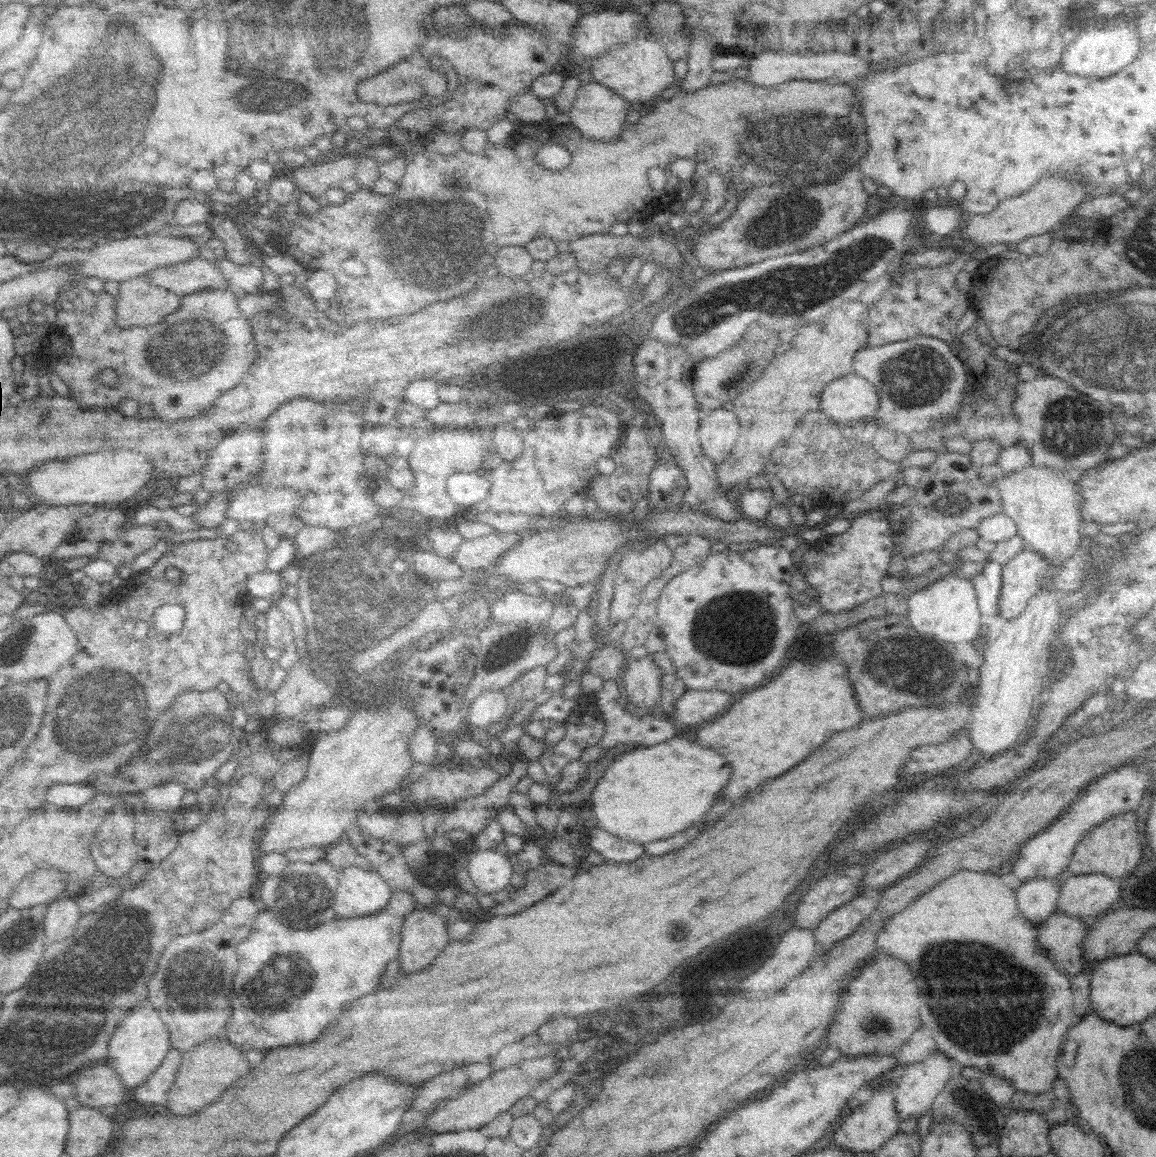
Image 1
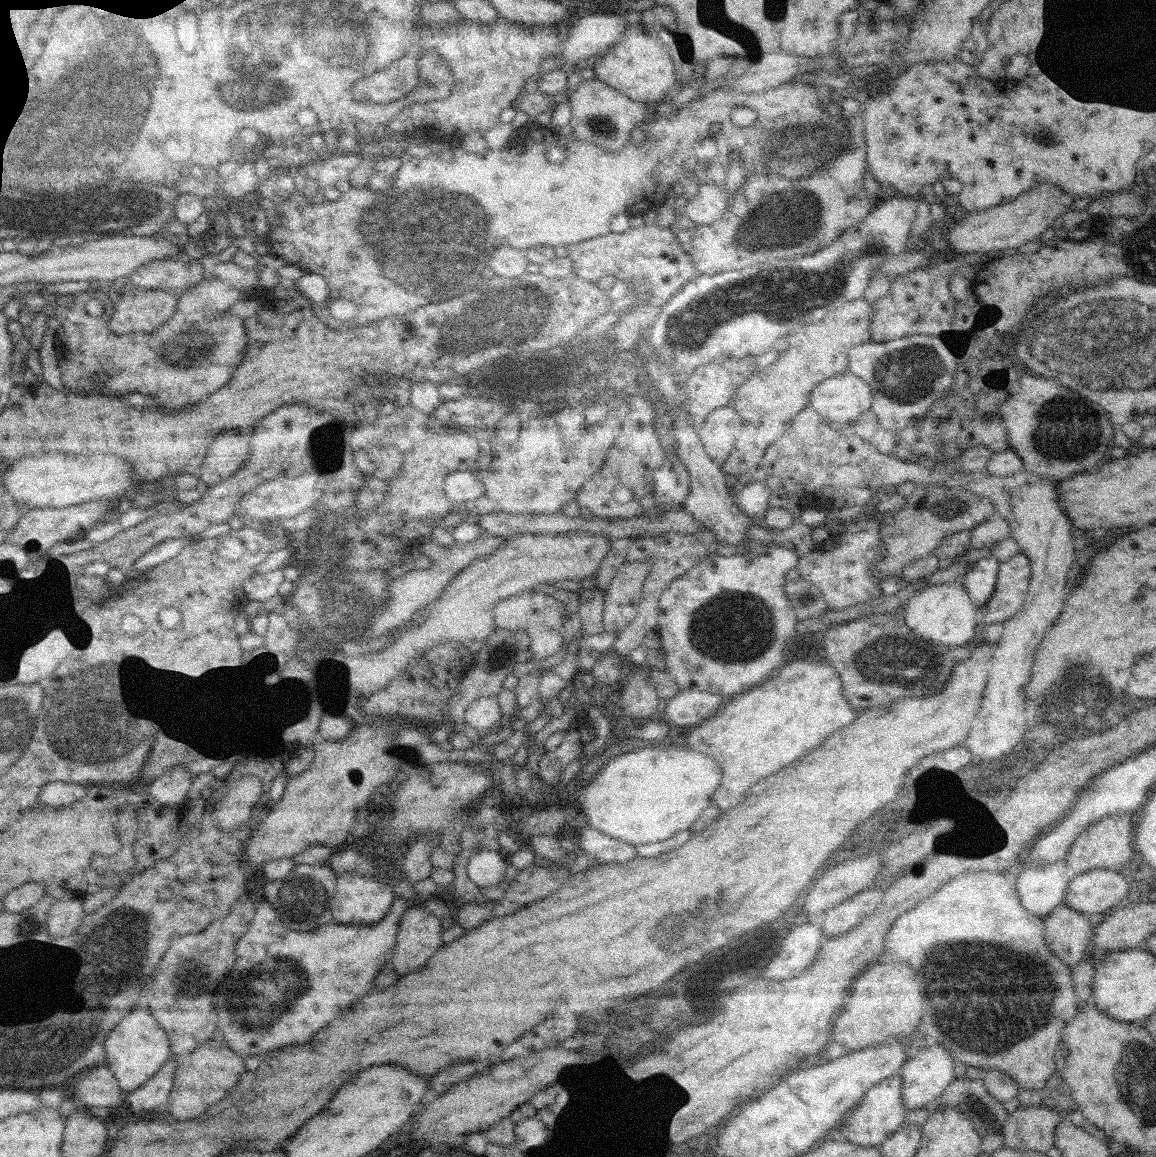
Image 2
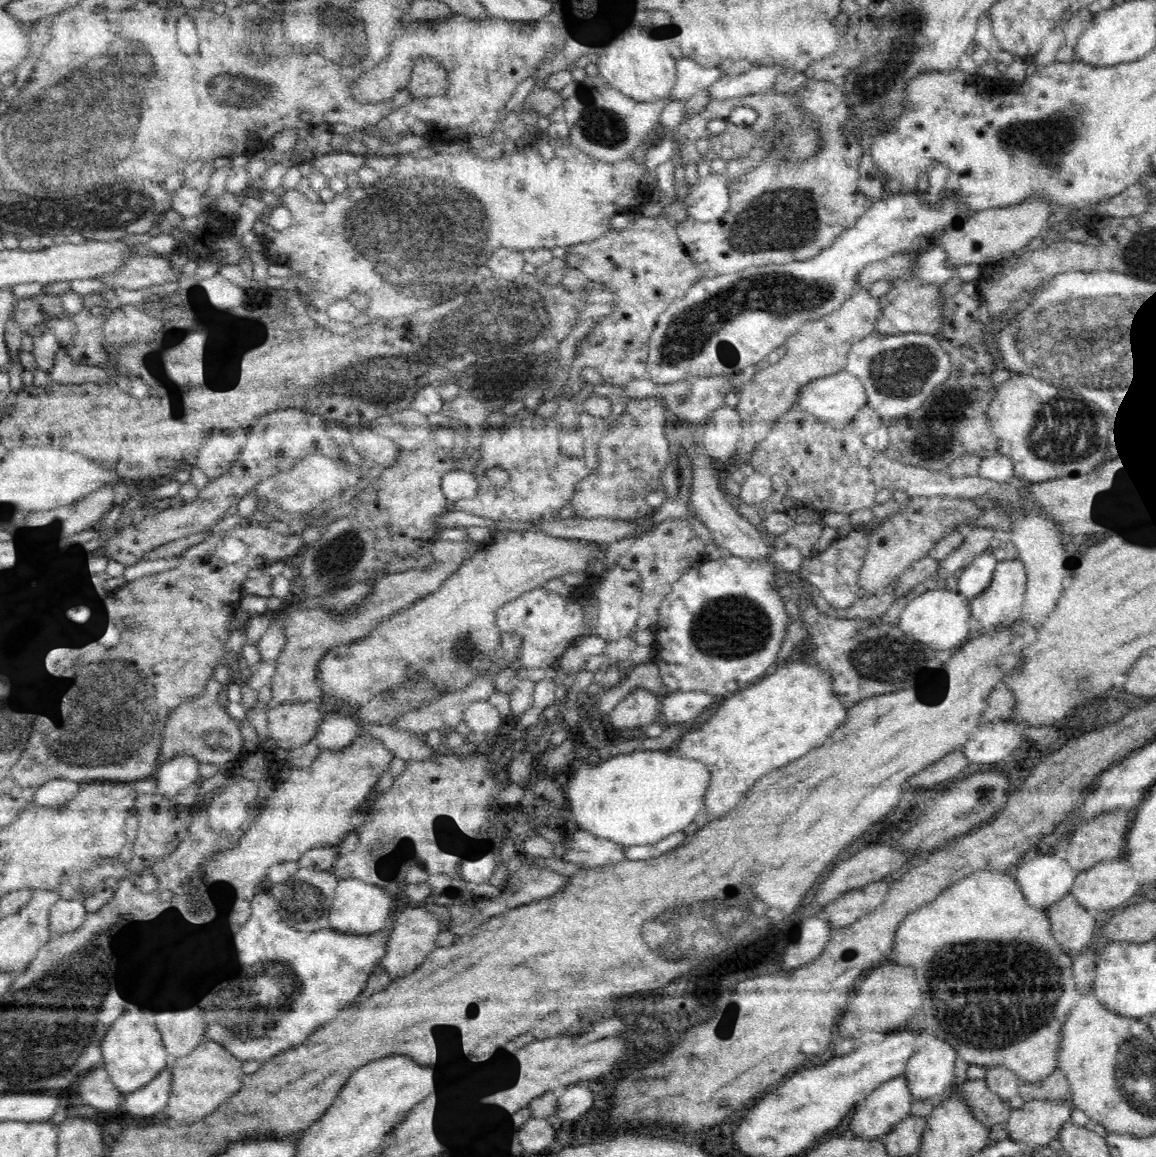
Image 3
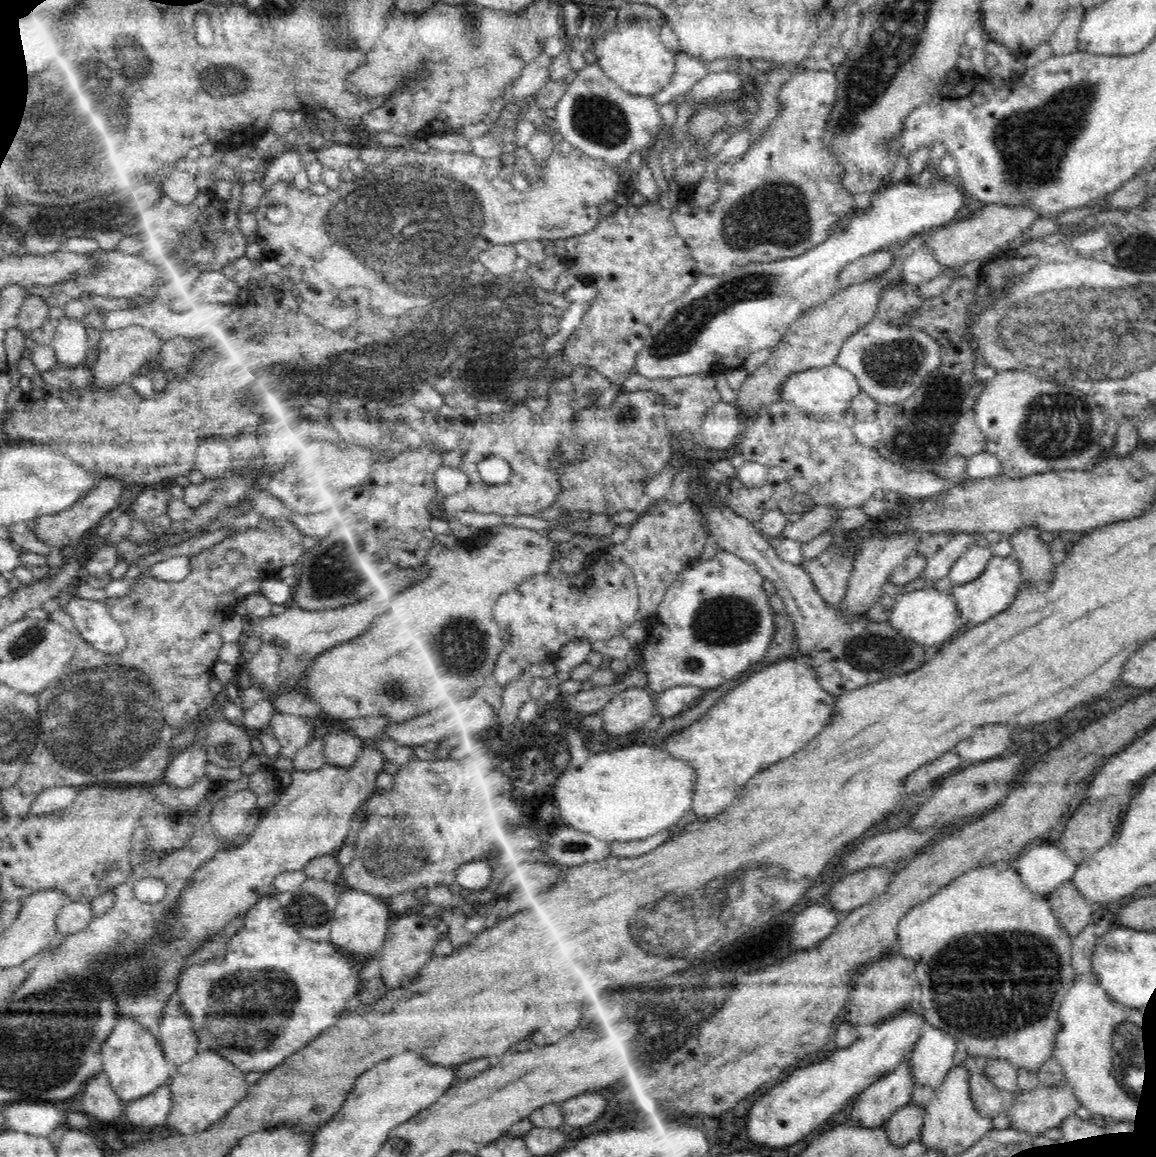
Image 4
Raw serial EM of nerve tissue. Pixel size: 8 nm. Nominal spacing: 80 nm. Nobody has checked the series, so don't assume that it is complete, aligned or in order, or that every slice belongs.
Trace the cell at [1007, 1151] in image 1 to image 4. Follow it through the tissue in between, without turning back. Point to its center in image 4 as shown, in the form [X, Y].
[1034, 1113]

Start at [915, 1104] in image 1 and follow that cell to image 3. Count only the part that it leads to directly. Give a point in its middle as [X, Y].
[929, 1073]

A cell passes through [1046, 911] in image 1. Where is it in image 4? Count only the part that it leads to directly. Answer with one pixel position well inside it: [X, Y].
[1043, 869]

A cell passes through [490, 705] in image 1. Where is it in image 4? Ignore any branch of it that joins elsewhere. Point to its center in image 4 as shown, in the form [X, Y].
[472, 714]

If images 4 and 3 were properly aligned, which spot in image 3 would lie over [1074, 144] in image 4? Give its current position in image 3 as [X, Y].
[1078, 150]

